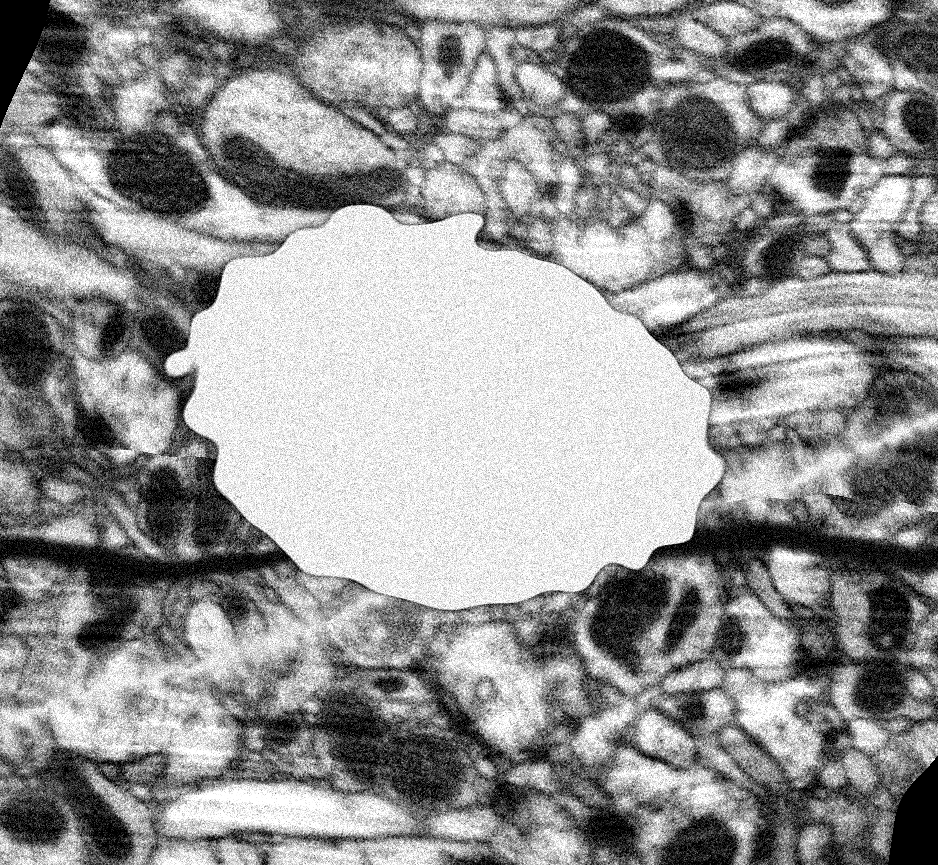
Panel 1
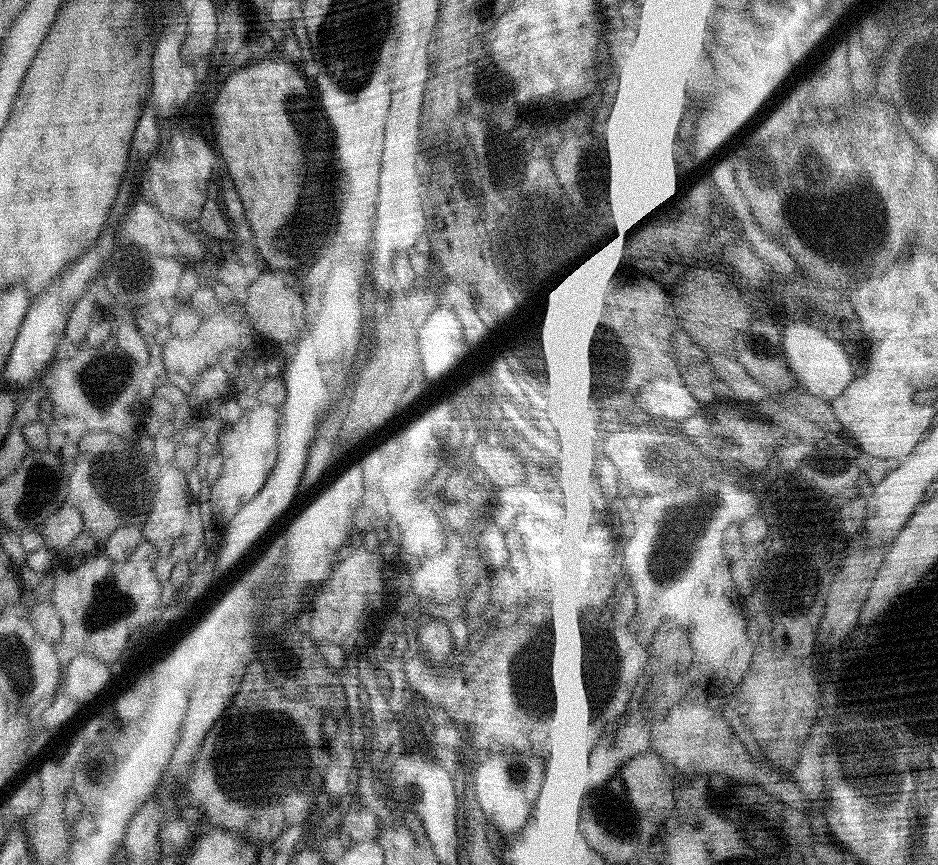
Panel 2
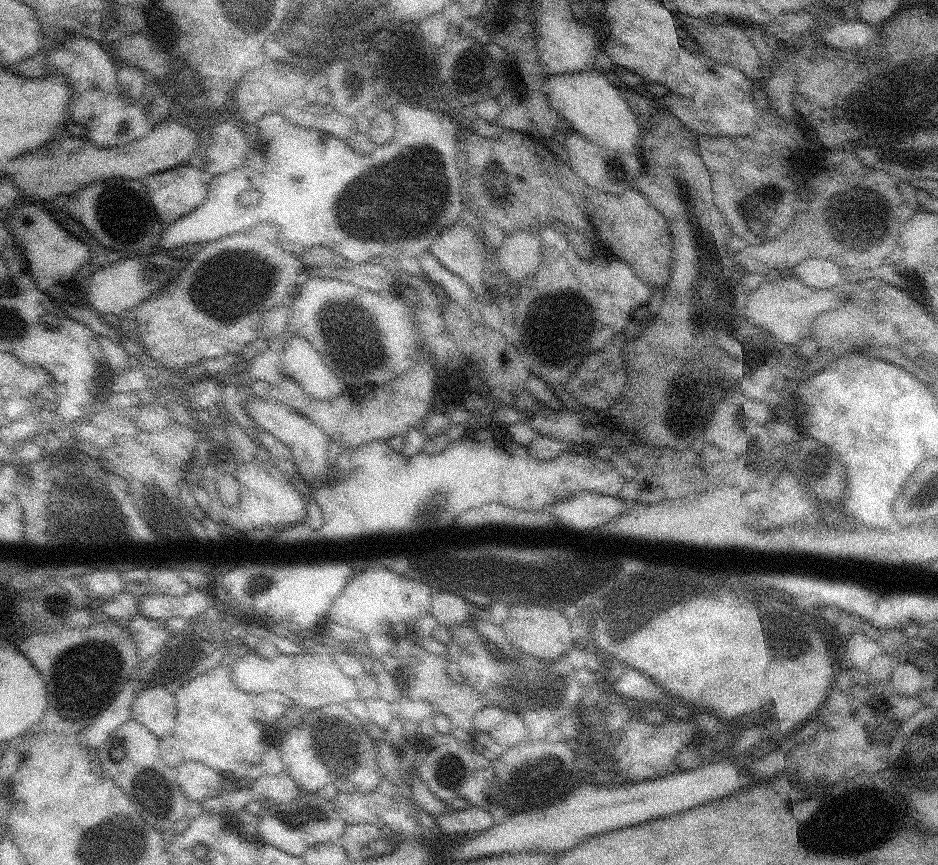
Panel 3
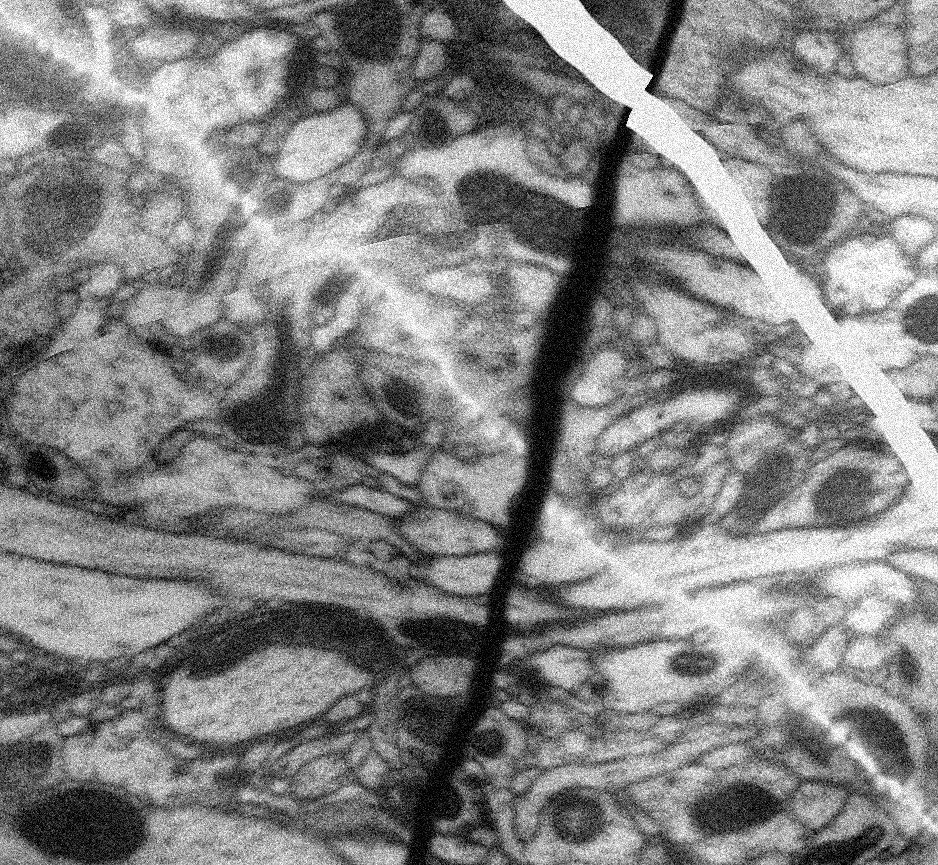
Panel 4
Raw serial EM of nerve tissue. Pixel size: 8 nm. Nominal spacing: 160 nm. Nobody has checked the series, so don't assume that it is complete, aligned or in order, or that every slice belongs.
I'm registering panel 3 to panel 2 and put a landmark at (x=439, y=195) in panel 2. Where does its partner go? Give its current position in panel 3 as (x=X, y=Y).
(x=724, y=509)

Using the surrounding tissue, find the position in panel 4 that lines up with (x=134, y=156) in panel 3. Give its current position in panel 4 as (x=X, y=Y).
(x=777, y=153)

